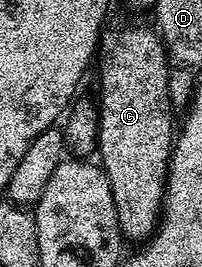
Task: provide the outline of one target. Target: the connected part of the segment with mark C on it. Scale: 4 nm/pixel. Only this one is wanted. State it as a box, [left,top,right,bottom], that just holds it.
[97,27,173,240]

